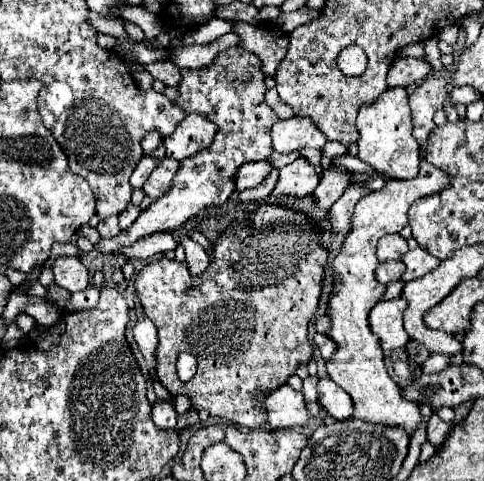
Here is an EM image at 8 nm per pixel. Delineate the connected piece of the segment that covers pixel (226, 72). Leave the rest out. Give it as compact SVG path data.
M238 46L218 52L210 66L182 70L182 84L178 86L180 94L174 100L174 104L182 108L186 114L200 114L212 120L218 126L216 136L208 148L180 162L180 168L174 174L170 190L162 198L146 206L128 232L120 232L110 240L100 240L96 250L112 254L120 248L132 246L136 240L150 236L154 232L178 230L206 208L222 206L230 198L230 194L236 190L234 176L242 164L270 158L270 130L278 116L274 116L274 110L264 100L264 78L266 74L262 72L262 68L258 68L258 56L242 52L242 48Z

